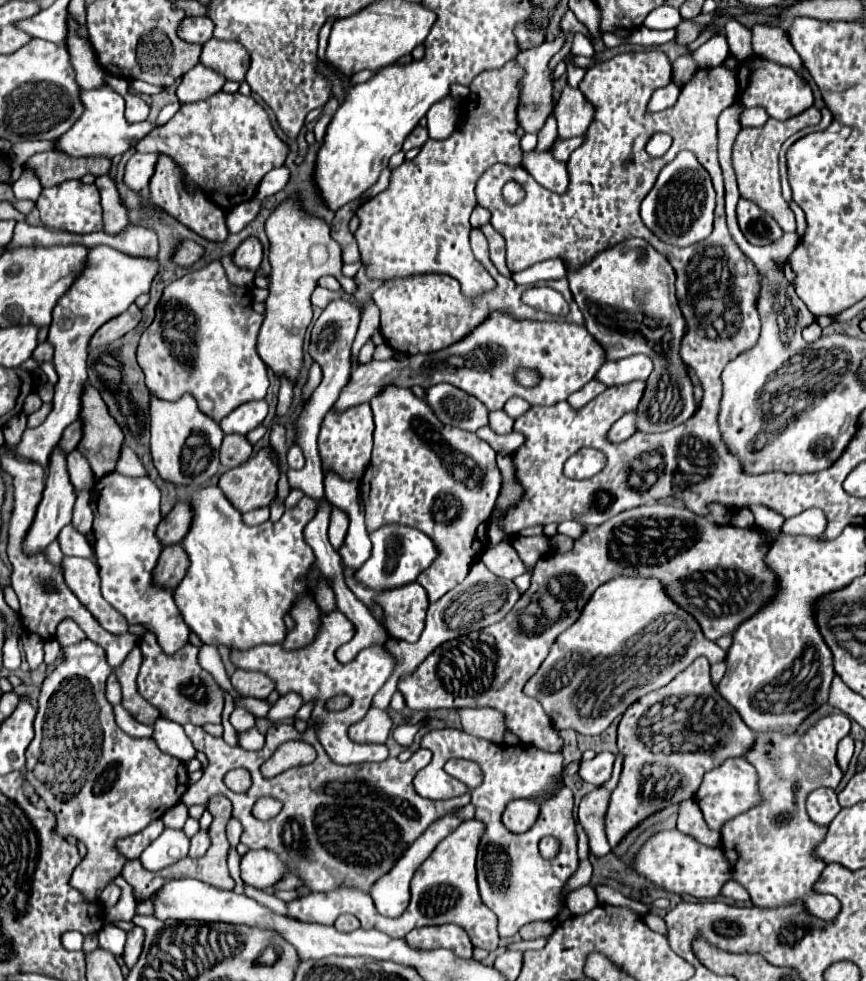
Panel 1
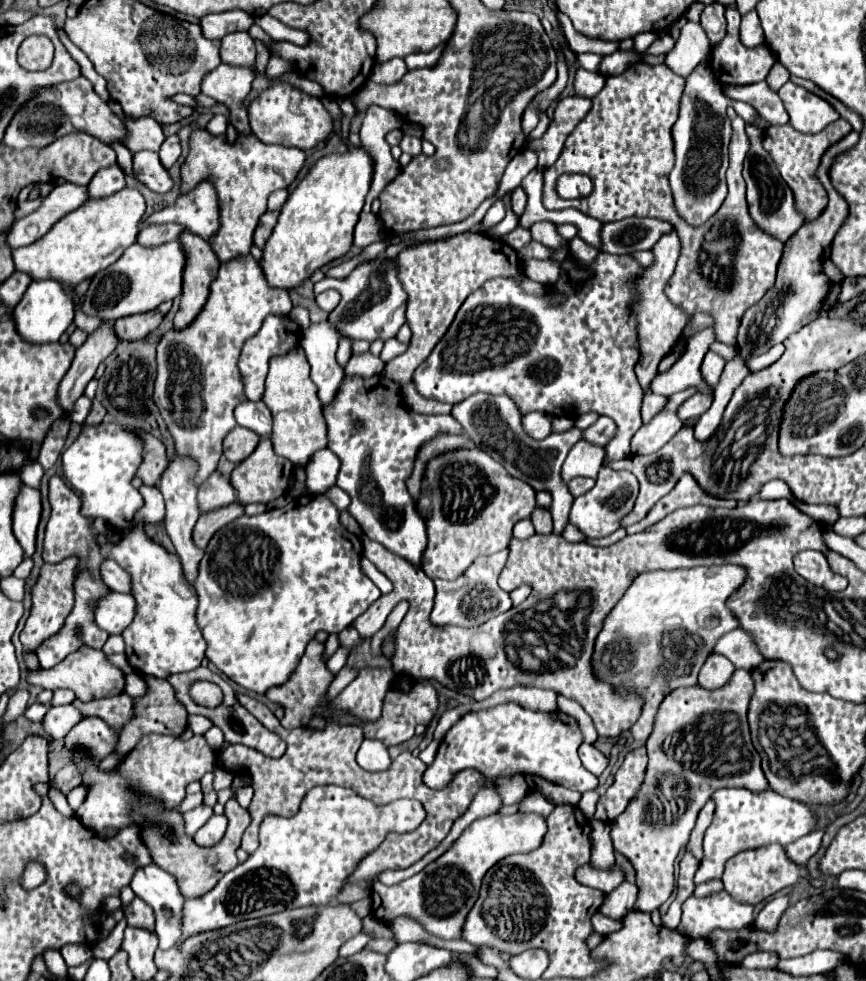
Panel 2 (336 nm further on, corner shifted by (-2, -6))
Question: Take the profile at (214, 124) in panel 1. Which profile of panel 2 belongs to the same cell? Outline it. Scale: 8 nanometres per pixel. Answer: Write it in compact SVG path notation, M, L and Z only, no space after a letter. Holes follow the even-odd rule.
M206 128L192 130L188 148L188 156L180 166L180 194L194 190L200 182L212 182L218 194L220 228L212 236L210 246L222 264L238 256L248 256L252 234L258 218L266 212L268 196L294 182L306 160L304 152L290 146L264 144L252 132L242 136L238 134L236 142L230 144L226 136L214 136Z

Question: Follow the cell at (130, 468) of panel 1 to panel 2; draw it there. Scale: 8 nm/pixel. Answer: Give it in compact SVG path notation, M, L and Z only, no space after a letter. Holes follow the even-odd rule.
M140 486L140 494L144 498L144 508L140 510L140 520L142 522L160 522L164 518L164 498L156 486Z

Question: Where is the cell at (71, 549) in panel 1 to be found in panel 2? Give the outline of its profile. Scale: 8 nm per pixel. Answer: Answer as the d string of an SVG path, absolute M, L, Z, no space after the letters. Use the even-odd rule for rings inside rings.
M106 558L100 566L100 576L104 580L104 584L108 584L110 590L116 590L116 592L124 592L128 594L130 592L130 580L128 580L128 574L110 558Z

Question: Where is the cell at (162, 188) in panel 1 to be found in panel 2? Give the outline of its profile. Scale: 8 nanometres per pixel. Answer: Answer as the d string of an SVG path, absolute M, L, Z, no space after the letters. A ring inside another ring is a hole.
M184 230L178 240L184 246L182 250L186 254L186 264L182 276L180 308L174 318L174 328L184 328L184 324L190 324L196 318L196 312L200 312L200 308L204 306L204 300L208 298L208 284L216 278L220 260L206 244L206 240L194 236L188 230Z

